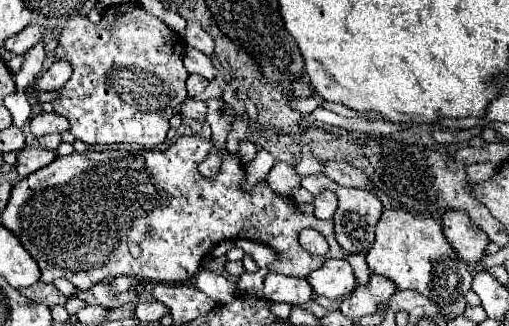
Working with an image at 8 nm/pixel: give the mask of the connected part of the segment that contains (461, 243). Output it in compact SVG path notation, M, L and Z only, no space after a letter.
M446 210L446 214L442 214L442 226L444 236L448 238L452 248L464 258L466 264L480 262L490 240L484 230L480 230L466 216L464 210Z

